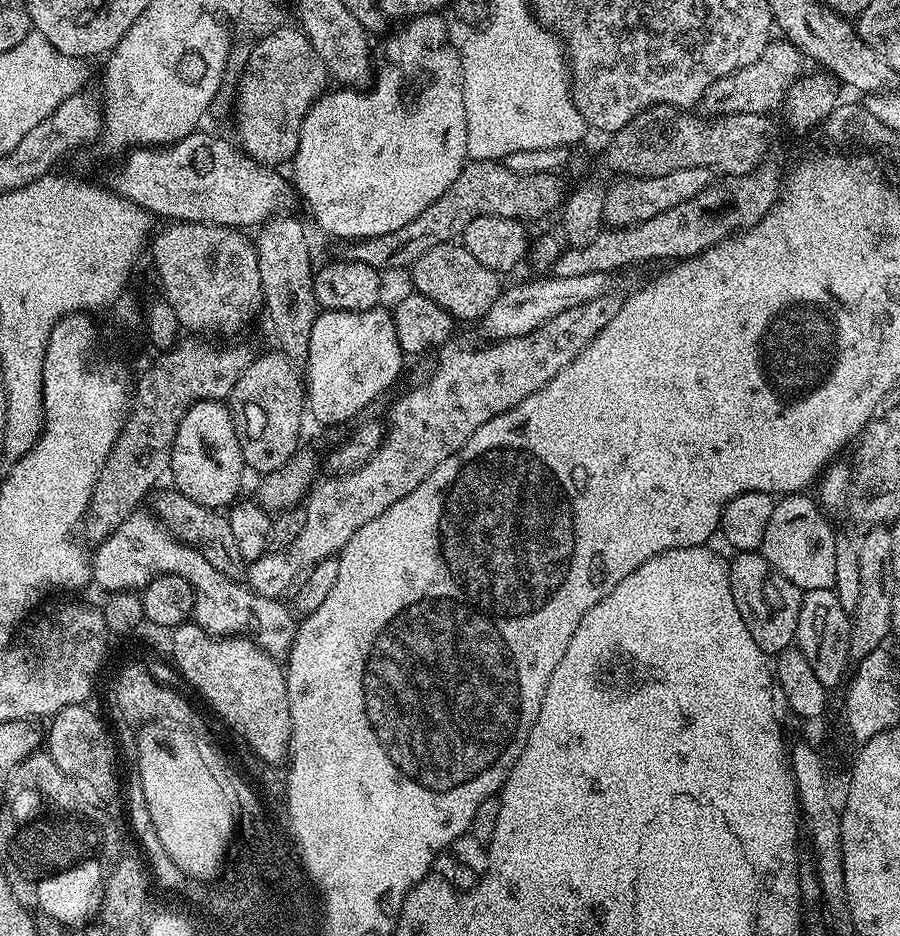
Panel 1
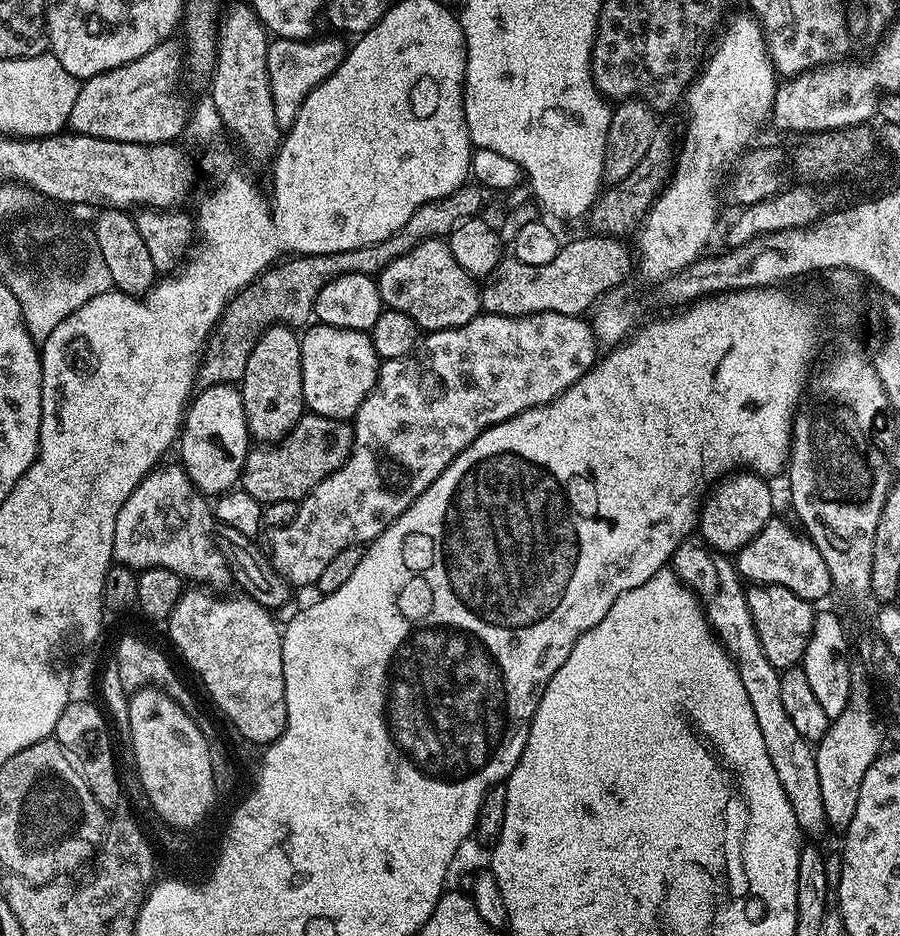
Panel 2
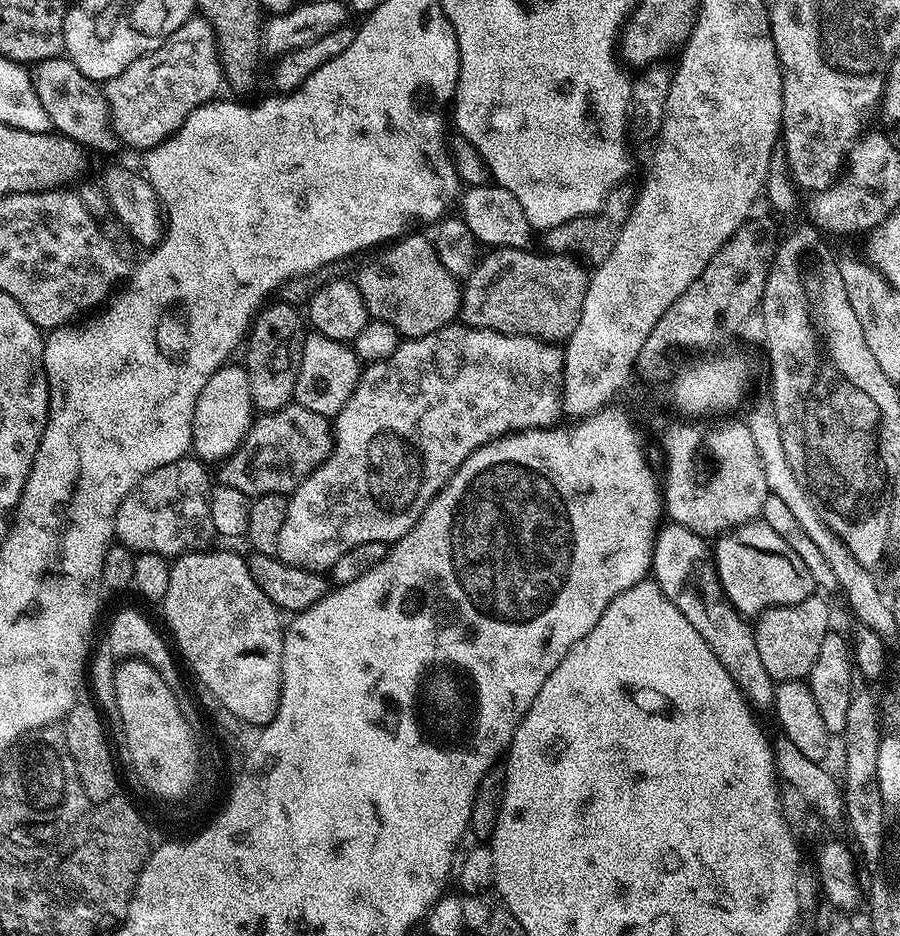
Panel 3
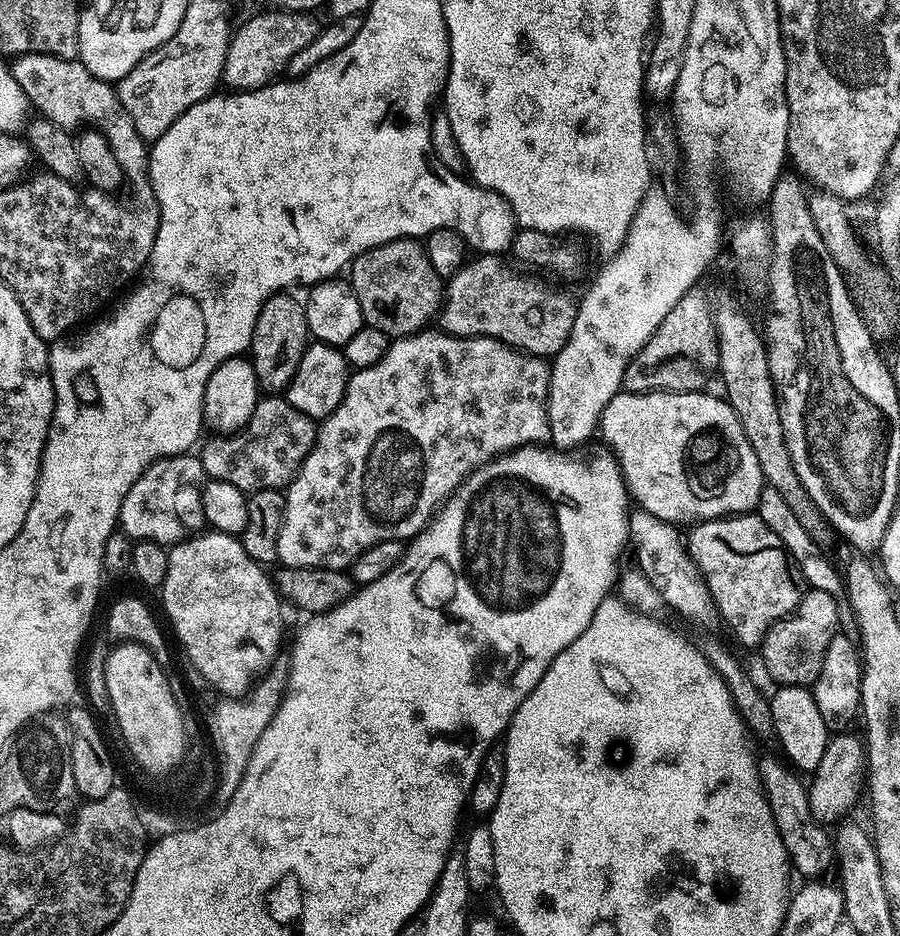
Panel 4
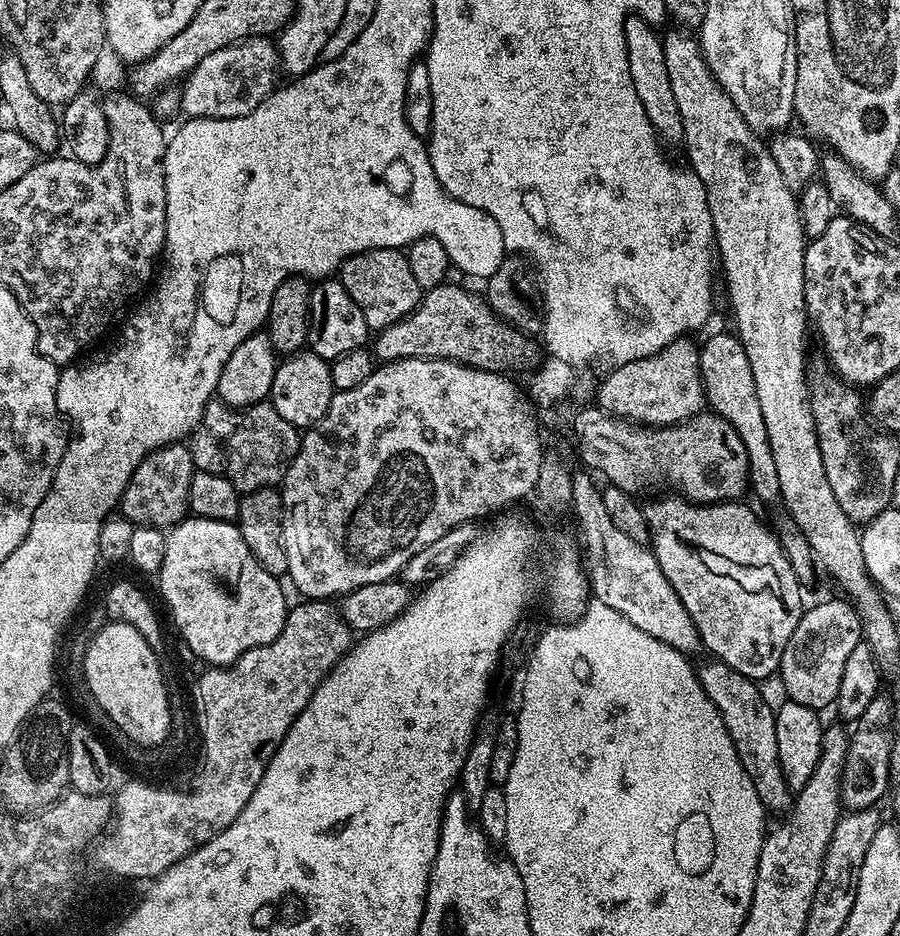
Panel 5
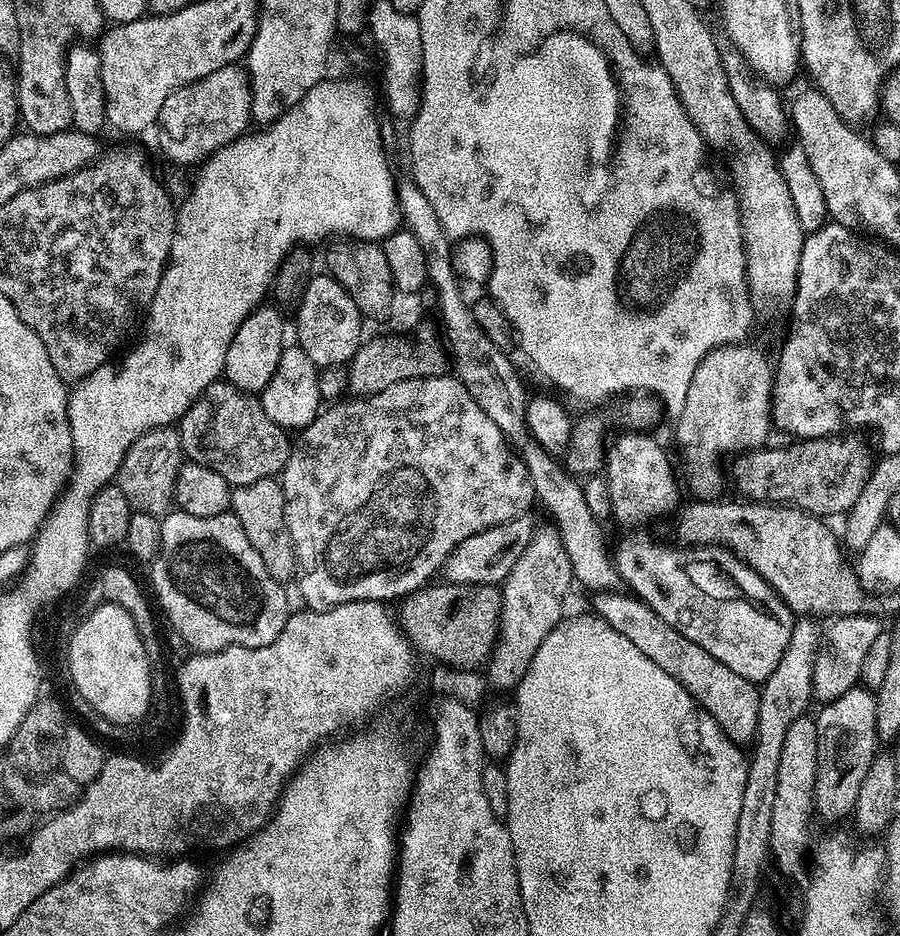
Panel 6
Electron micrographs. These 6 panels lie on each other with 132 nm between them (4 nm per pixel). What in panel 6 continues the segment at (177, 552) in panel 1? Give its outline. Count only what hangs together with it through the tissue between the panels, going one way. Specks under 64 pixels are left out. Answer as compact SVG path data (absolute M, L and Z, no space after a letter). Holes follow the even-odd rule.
M175 427L155 428L141 434L138 442L126 450L118 477L122 494L126 494L133 512L163 517L173 507L174 482L181 463L180 434Z

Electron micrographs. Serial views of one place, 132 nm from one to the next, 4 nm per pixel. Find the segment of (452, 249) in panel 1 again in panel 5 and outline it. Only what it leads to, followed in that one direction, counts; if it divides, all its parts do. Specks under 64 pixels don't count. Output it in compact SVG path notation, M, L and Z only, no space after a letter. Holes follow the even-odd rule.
M369 246L366 251L344 260L338 269L338 279L346 294L358 302L358 310L362 310L362 318L366 318L369 330L390 327L410 315L420 304L422 290L418 282L414 282L414 274L410 274L407 255L398 248Z

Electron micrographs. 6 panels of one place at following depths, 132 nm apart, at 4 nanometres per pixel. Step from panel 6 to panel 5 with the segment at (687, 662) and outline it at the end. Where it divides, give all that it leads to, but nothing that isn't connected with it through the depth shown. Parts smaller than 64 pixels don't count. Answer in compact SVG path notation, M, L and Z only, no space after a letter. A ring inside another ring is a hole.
M712 658L709 661L709 664L698 668L700 685L702 690L706 690L710 702L714 702L718 714L722 714L722 722L736 744L738 758L745 762L753 760L753 764L749 763L747 769L754 782L754 790L760 792L765 809L791 809L794 803L794 792L780 773L778 730L773 705L770 706L764 701L764 696L760 693L761 685L757 681L746 678L746 674L738 674L738 670L726 666L720 660Z

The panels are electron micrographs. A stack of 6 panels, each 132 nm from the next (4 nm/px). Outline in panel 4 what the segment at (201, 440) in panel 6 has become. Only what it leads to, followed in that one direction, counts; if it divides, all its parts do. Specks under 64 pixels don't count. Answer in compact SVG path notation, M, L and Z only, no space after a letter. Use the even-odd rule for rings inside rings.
M268 394L258 401L250 422L246 422L244 428L231 434L212 434L205 442L204 449L199 449L198 455L205 477L230 482L230 486L238 486L238 490L249 494L271 488L284 490L298 474L304 459L312 453L317 431L317 421L302 414L302 410L294 410L294 406L290 406L290 402L283 395Z

